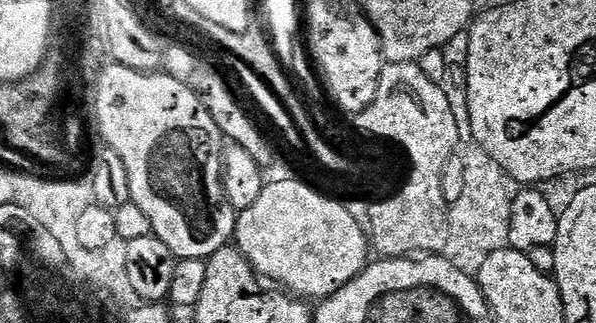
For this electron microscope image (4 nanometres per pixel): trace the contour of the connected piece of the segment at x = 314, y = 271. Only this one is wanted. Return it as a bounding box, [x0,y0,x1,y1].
[236,179,368,301]

